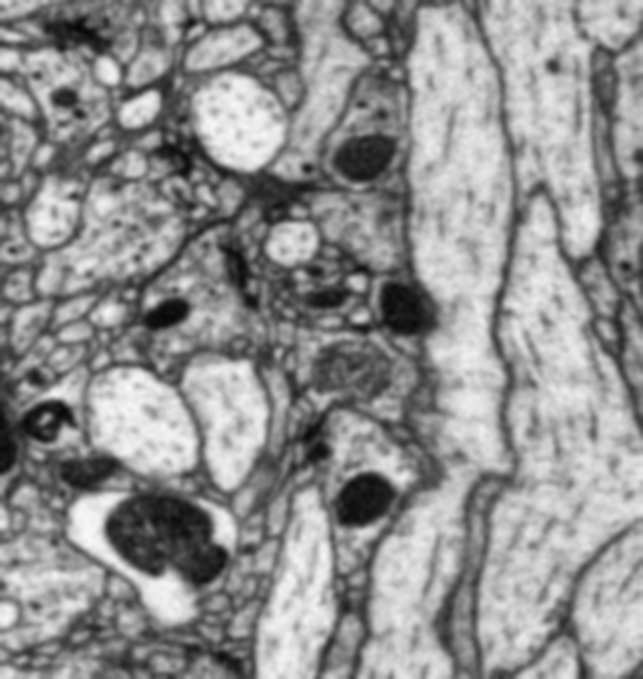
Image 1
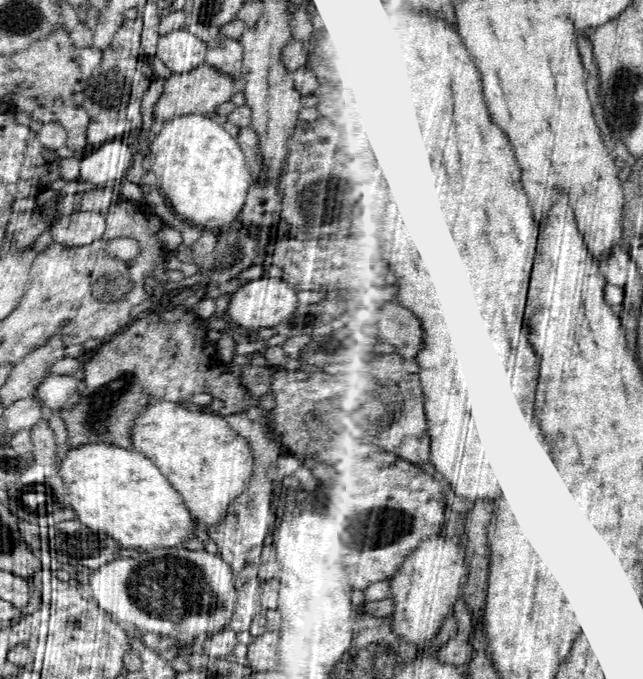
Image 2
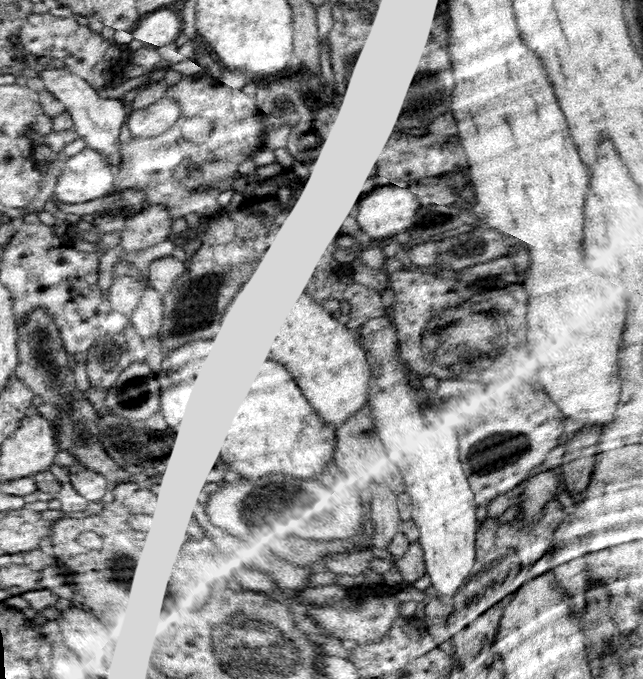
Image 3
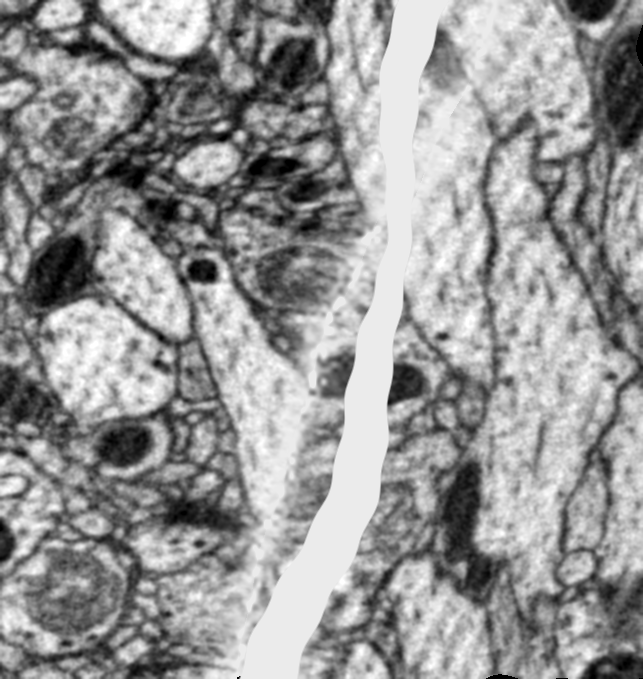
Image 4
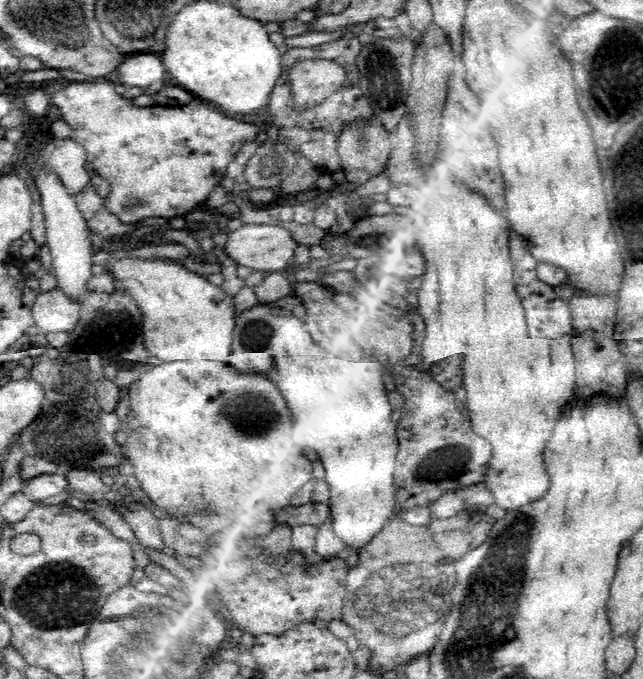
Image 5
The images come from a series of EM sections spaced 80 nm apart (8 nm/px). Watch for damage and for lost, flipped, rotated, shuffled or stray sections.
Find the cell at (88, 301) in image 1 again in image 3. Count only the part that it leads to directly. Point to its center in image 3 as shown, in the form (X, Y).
(148, 227)

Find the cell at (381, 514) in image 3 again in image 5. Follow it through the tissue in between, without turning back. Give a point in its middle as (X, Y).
(297, 470)

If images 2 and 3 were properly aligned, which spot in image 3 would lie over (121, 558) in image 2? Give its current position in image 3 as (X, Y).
(236, 474)

